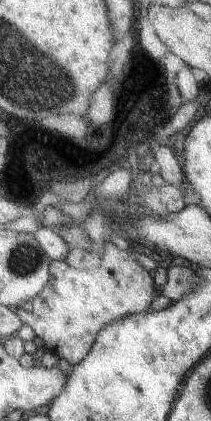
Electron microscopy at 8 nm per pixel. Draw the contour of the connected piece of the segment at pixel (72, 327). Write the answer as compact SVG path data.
M108 243L100 253L76 247L66 261L52 263L50 283L30 301L32 313L16 311L46 343L48 355L62 357L74 367L90 353L98 333L106 325L118 323L130 315L148 313L150 301L154 299L154 281L150 271L144 271L134 261L134 251L134 247L120 251L114 243Z

